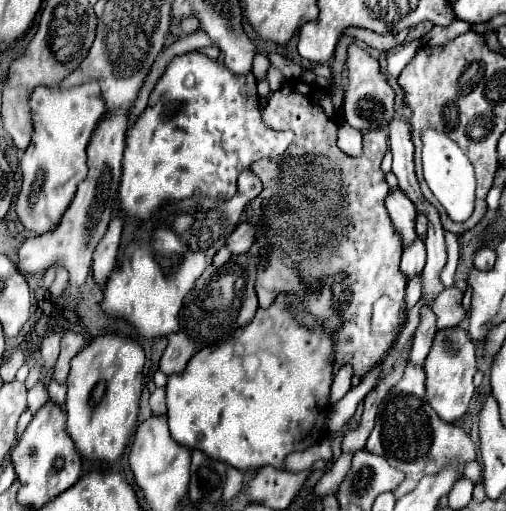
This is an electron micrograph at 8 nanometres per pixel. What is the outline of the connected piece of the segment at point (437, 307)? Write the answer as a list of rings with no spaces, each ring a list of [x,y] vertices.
[[[455,285],[445,287],[439,297],[433,301],[433,311],[437,315],[437,327],[439,329],[447,329],[447,327],[455,327],[461,323],[461,319],[467,315],[463,305],[463,291],[457,289]]]

